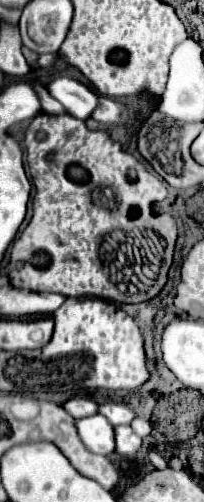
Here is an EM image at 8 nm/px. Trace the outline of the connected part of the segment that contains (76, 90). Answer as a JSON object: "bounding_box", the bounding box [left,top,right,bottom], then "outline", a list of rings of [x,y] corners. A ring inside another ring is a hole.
{"bounding_box":[49,76,99,119],"outline":[[[60,76],[49,83],[49,93],[67,109],[69,115],[77,119],[89,119],[93,109],[99,103],[97,93],[93,93],[87,85],[75,81],[71,77]]]}

